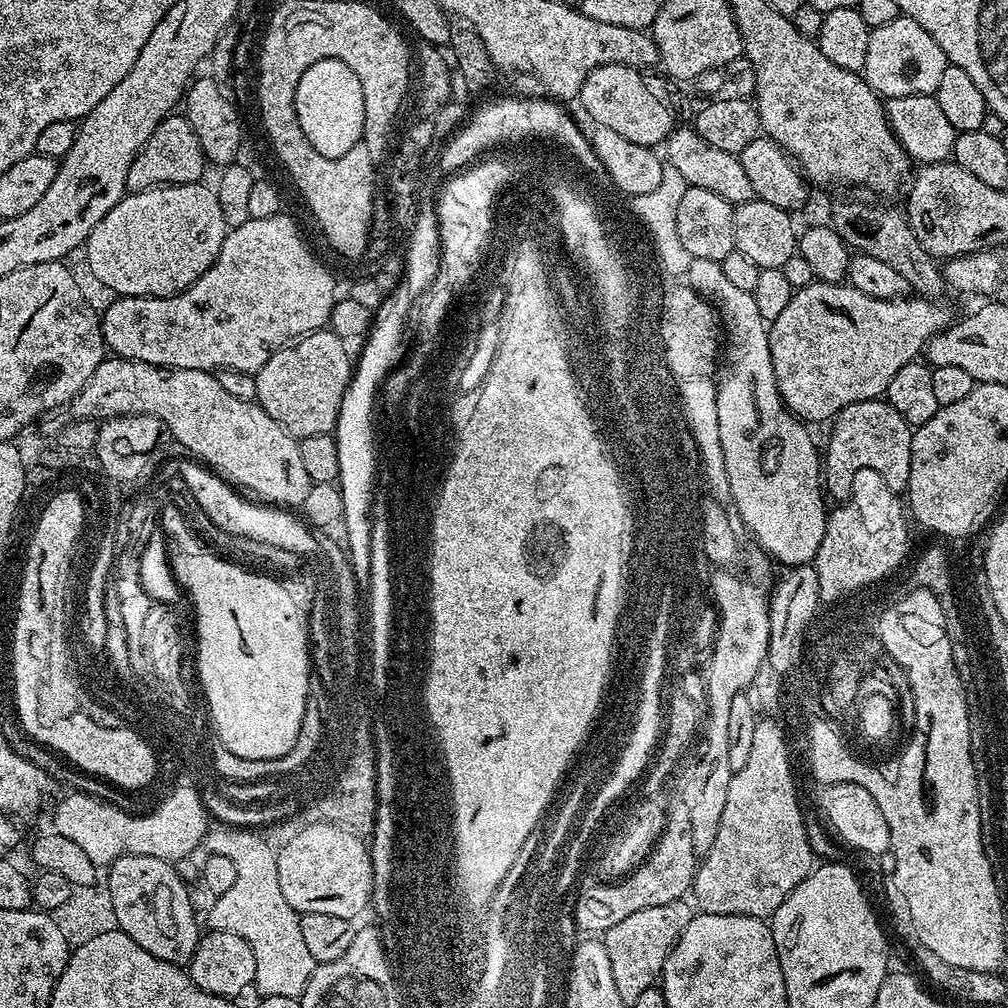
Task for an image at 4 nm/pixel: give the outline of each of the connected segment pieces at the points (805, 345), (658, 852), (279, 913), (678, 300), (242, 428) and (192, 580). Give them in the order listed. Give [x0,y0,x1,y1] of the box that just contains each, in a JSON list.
[[768,282,950,425],[577,799,698,934],[202,829,317,998],[658,284,722,380],[70,358,313,505],[162,504,310,762]]

